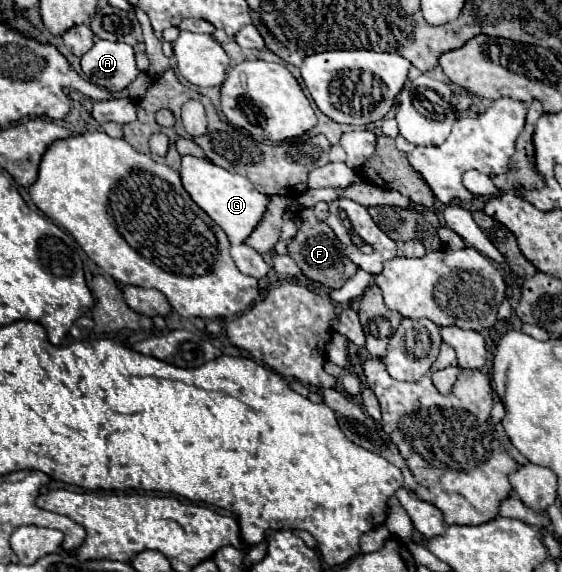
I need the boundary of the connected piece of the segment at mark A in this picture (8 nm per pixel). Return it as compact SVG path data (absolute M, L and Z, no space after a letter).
M97 39L81 57L81 69L87 79L111 93L121 93L139 75L133 47L121 41Z

